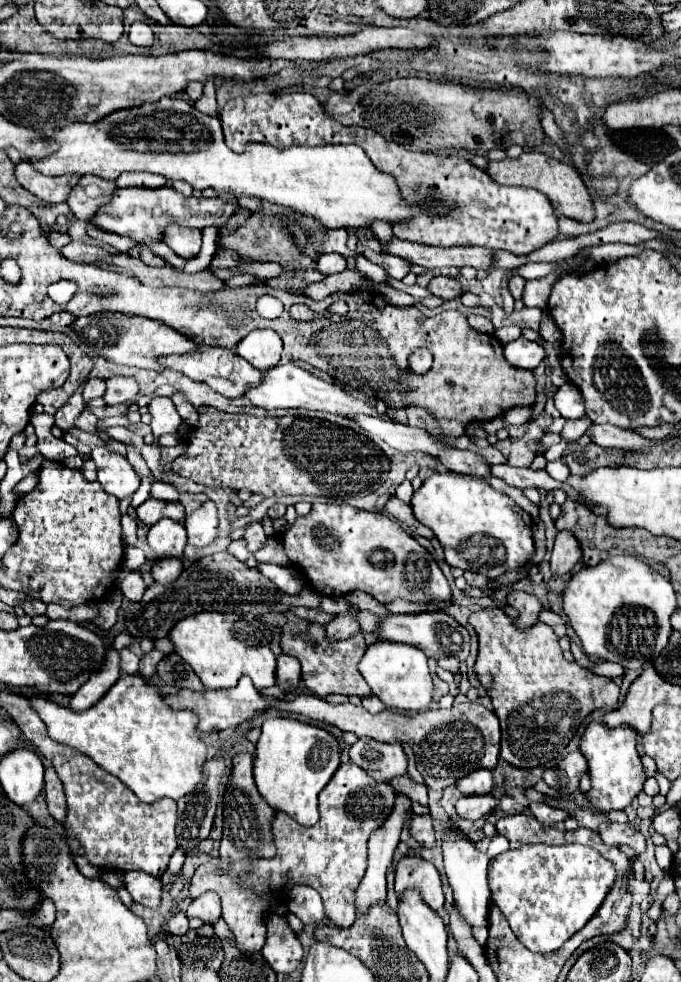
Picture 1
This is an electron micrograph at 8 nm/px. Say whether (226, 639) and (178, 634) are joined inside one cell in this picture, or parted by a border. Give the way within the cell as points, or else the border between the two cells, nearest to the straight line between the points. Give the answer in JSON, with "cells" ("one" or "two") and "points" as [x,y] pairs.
{"cells":"one","points":[[201,635]]}

